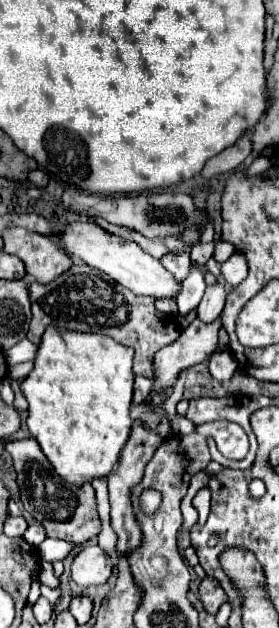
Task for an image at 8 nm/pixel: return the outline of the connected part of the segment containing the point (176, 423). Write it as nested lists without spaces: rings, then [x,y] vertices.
[[[175,416],[175,418],[169,418],[175,434],[181,434],[181,436],[187,436],[187,434],[193,434],[195,432],[195,424],[187,422],[185,416]]]

